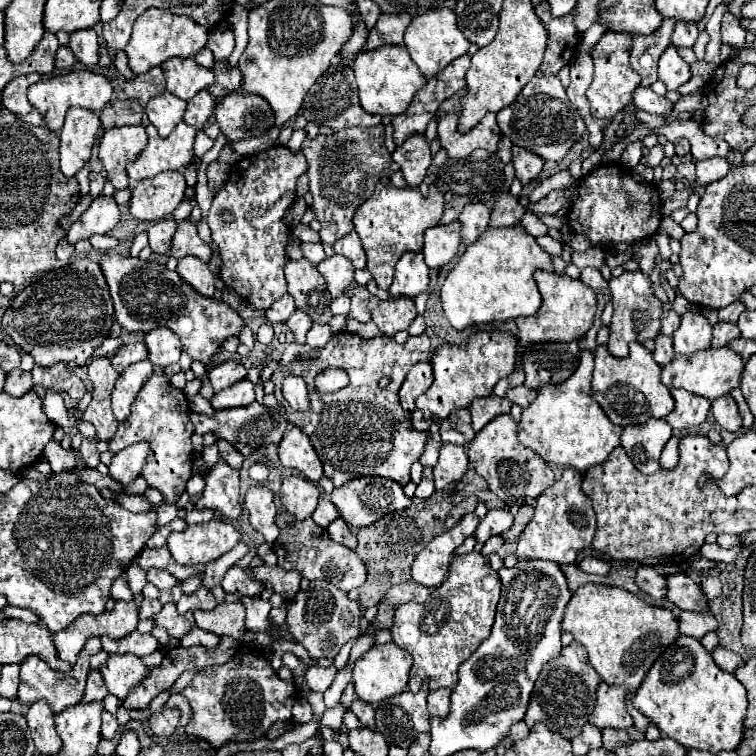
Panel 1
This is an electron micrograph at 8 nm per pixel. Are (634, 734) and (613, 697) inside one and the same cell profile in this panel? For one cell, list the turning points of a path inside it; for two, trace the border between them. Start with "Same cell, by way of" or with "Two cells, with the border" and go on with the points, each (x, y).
Two cells, with the border (600, 729), (611, 727), (616, 728), (617, 730), (622, 730), (630, 728), (632, 725), (634, 725)

